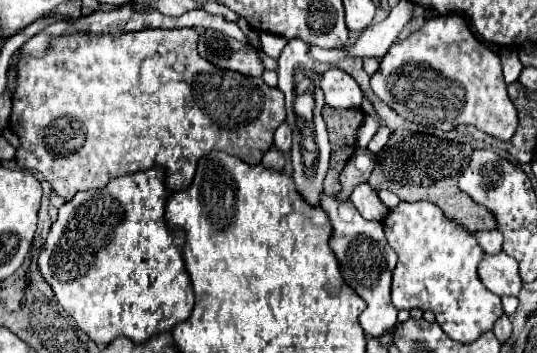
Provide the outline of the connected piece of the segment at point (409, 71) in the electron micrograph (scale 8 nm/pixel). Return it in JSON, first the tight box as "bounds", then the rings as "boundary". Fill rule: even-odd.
{"bounds":[370,16,518,142],"boundary":[[[462,16],[428,18],[420,30],[412,32],[406,40],[392,44],[386,56],[380,60],[378,70],[370,76],[370,88],[384,104],[414,124],[434,126],[440,130],[472,124],[482,132],[500,138],[502,142],[508,142],[518,128],[518,114],[506,92],[500,58],[472,34],[470,24],[466,24]]]}

